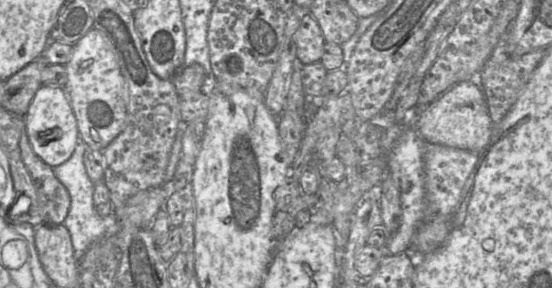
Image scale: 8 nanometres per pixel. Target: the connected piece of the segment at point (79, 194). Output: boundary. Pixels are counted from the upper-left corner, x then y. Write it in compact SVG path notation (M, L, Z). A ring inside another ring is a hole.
M78 131L76 147L70 158L64 163L53 167L54 174L70 194L70 206L63 224L70 232L76 261L78 261L94 243L105 239L107 236L115 235L120 229L120 222L115 217L114 210L109 216L102 217L97 213L94 207L94 183L89 178L83 161L84 152L87 147L88 145L82 139Z

